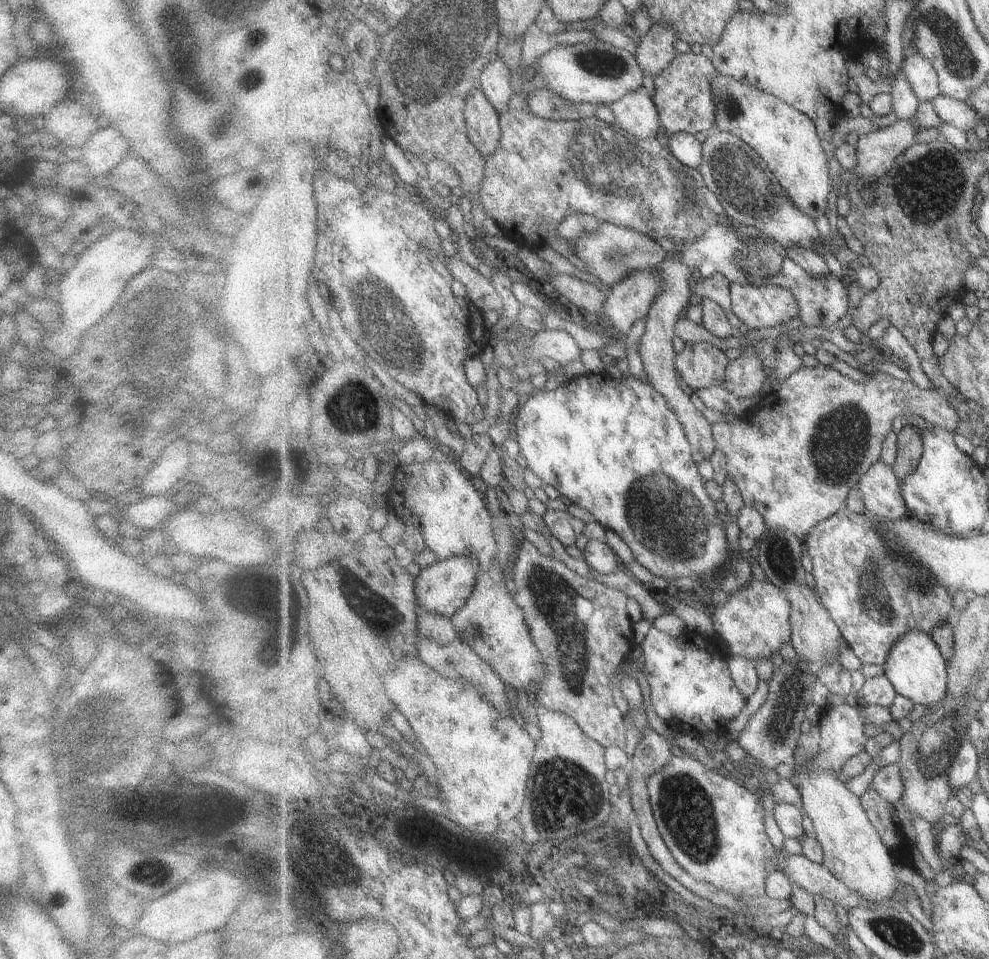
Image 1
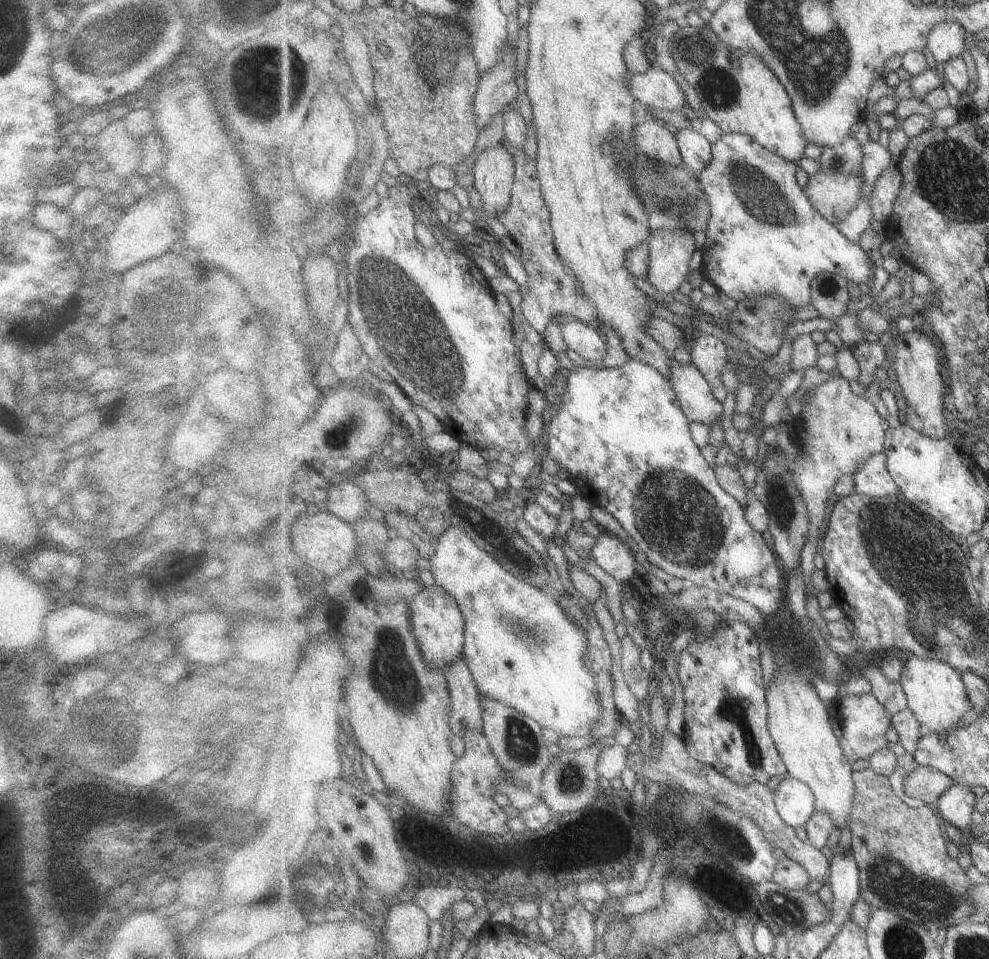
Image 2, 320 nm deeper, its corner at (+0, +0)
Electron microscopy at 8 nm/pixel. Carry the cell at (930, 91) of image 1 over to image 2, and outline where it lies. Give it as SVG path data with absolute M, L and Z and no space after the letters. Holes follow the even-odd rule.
M945 20L938 23L929 32L925 51L929 51L933 56L938 69L956 57L961 57L963 50L967 48L967 30L959 24L951 20Z

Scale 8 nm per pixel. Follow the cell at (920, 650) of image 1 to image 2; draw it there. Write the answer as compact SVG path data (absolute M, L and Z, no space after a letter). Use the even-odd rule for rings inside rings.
M909 655L899 684L907 696L908 708L915 714L924 731L933 732L942 738L960 729L957 722L972 706L962 671L941 660Z

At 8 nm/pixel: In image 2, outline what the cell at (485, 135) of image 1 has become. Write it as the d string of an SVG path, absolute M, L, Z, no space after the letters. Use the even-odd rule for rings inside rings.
M505 142L496 148L486 148L475 157L473 186L480 192L480 216L499 218L512 202L516 180L514 156L505 150Z

